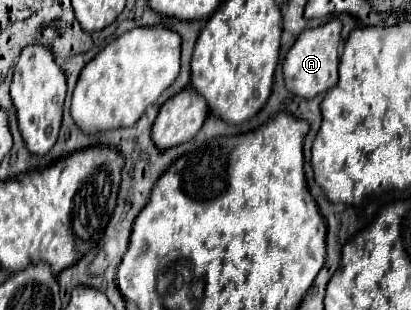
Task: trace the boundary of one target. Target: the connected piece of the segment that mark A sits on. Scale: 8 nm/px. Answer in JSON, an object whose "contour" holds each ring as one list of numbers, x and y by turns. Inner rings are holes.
{"contour":[[333,19,325,25,319,25,315,29,305,29,303,35,297,37,295,45,289,49,285,63,283,63,283,75,285,75,285,87,303,97,303,99,313,99,319,93,329,91,337,83,337,67,339,67,339,57,341,57,341,21]]}

